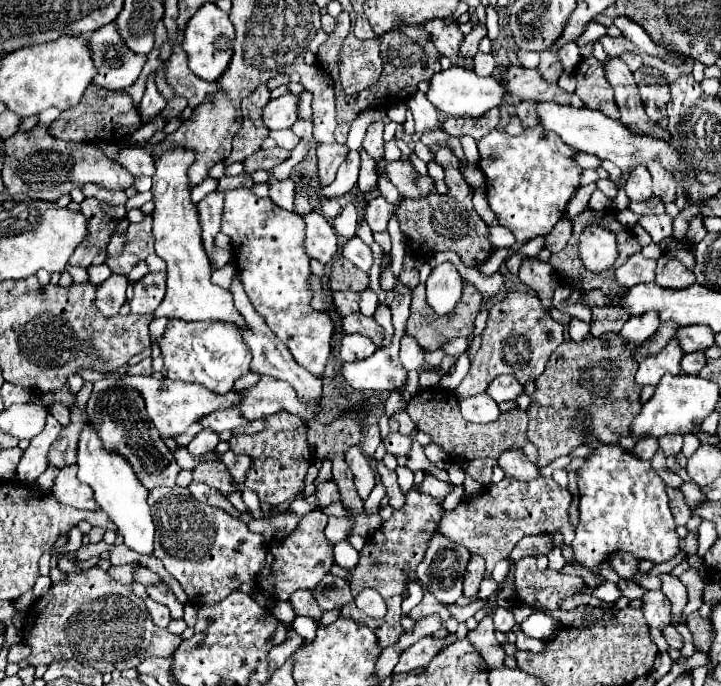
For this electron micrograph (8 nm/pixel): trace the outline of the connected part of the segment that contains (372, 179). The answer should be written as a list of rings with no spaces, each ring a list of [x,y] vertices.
[[[363,148],[360,150],[362,162],[357,187],[360,193],[365,195],[370,189],[372,190],[376,187],[378,176],[375,172],[375,161],[367,155]]]

